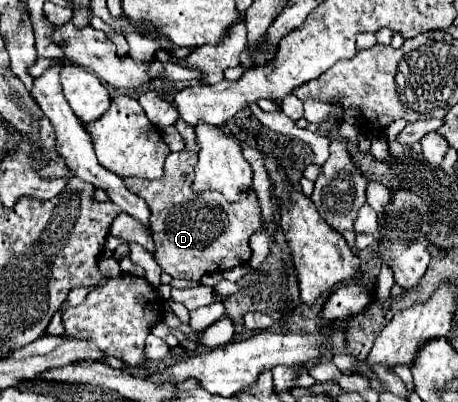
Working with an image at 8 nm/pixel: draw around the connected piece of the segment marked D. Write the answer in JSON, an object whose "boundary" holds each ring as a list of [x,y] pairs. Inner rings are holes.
{"boundary":[[[191,150],[171,152],[165,162],[165,174],[159,180],[127,178],[125,186],[145,198],[151,208],[151,226],[155,238],[155,260],[163,272],[173,278],[199,282],[207,272],[229,270],[247,264],[251,258],[249,236],[261,230],[261,212],[253,190],[241,202],[229,204],[219,192],[193,192],[193,168],[197,154]]]}

